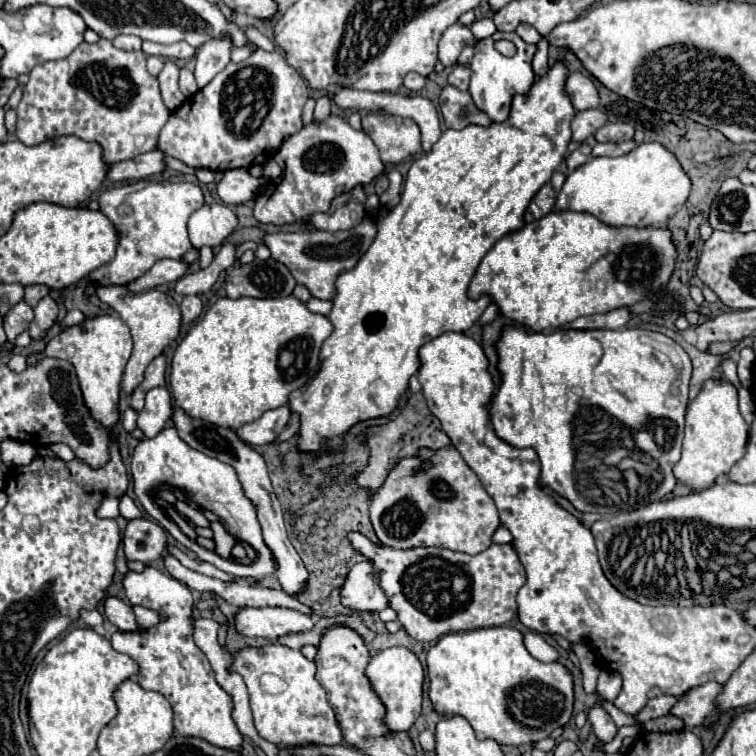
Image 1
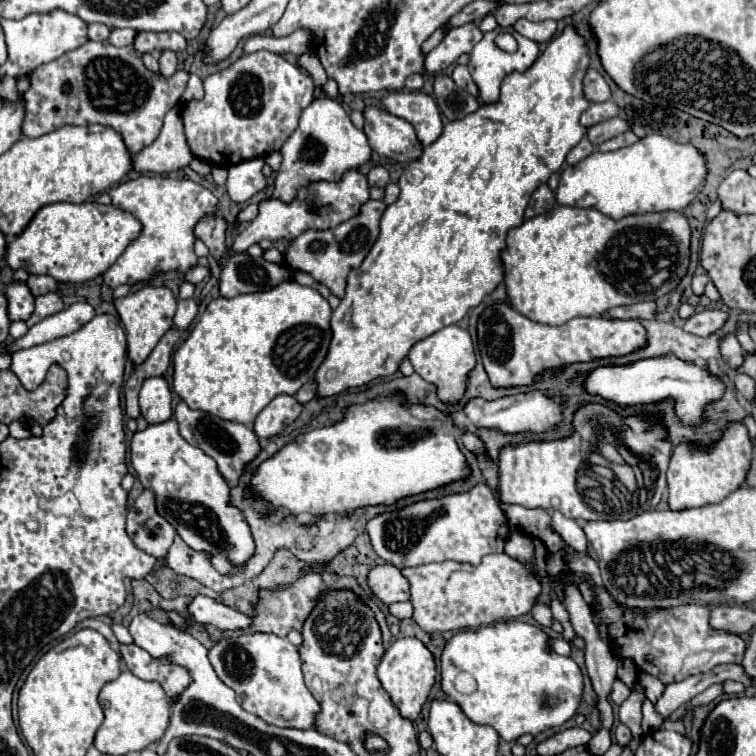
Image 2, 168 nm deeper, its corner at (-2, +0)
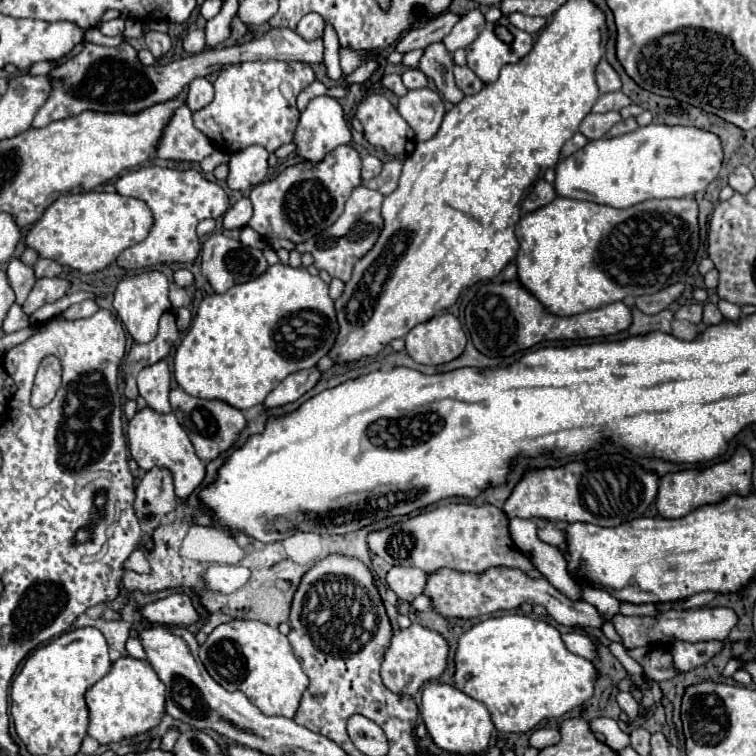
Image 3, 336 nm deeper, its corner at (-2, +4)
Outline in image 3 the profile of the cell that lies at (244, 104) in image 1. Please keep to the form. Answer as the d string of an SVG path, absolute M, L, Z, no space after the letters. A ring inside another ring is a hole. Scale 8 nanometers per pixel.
M254 61L228 65L214 81L214 101L194 113L194 125L218 147L230 153L250 145L262 145L266 151L276 151L280 145L294 139L300 117L296 97L314 79L316 77L310 65L296 61Z

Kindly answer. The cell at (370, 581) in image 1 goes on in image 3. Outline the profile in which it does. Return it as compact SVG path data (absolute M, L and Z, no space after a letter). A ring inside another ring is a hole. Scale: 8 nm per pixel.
M392 567L386 577L390 589L404 601L414 601L422 591L424 583L428 581L428 573L420 571L418 567Z

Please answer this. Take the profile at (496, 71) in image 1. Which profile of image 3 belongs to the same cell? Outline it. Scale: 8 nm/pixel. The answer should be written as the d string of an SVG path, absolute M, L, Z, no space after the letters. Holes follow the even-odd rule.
M500 19L498 23L486 23L486 29L466 47L466 59L468 67L484 79L484 83L496 81L496 75L500 73L500 67L506 63L518 63L528 51L532 49L532 37L526 31L520 31L512 27L506 19ZM496 25L506 25L508 31L514 35L512 43L504 43L496 37L494 29Z

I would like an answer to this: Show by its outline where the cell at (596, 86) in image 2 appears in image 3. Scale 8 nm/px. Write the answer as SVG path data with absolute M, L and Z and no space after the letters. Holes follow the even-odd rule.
M602 59L602 61L598 63L598 69L596 69L596 81L598 81L600 93L620 91L620 89L622 89L620 75L616 73L616 69L614 69L606 59Z

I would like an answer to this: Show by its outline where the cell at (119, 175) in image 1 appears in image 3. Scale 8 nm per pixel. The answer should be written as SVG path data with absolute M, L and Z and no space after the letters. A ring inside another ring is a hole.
M186 105L176 109L158 143L158 157L174 161L202 161L214 151L216 145L212 139L194 127L192 111Z

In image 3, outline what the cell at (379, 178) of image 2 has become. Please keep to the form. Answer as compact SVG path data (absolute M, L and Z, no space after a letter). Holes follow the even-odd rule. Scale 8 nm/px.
M366 155L362 159L362 175L360 175L362 181L368 183L372 177L376 177L380 173L380 169L382 169L382 161L376 159L376 157L372 157L372 155Z

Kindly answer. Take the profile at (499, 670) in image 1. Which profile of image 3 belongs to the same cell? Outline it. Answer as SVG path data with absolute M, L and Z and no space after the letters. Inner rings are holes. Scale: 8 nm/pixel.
M528 615L490 617L482 623L476 623L470 631L466 631L460 637L456 649L456 675L454 675L456 687L466 695L484 703L492 715L496 729L504 733L532 731L540 721L558 719L564 713L572 711L574 707L580 707L584 701L592 697L596 677L598 671L592 665L592 661L570 653L560 637L560 631L540 617L528 617ZM510 705L518 711L520 723L516 723L514 717L508 715Z

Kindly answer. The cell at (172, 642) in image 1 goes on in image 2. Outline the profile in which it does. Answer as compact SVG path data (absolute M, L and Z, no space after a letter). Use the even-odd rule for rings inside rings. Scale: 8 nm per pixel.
M134 643L120 645L120 655L128 671L132 671L144 681L160 683L172 701L176 701L176 695L180 695L180 691L184 691L184 687L192 683L192 677L188 675L186 667L168 663L168 659L152 659L148 651L136 647Z

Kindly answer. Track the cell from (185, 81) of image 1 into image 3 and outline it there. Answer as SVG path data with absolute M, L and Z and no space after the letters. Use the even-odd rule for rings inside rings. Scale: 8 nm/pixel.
M198 77L190 83L190 93L188 93L188 107L190 111L200 111L204 109L210 101L214 99L214 89L212 89L212 83L204 77Z

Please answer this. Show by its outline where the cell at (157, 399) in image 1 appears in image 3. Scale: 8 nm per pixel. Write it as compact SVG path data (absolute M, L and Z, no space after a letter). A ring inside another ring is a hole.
M166 361L144 367L138 373L138 391L146 399L148 407L158 413L170 413L168 393L170 393L170 369Z

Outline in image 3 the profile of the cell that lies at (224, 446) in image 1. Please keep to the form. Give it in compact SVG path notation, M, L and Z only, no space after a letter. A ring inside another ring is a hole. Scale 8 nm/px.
M180 387L170 391L170 405L172 405L172 413L176 415L182 429L188 433L188 437L196 449L196 455L202 461L216 459L218 455L228 451L232 447L232 443L238 439L240 431L246 427L246 419L240 409L236 409L224 401L218 401L218 399L192 397L192 395L184 393Z

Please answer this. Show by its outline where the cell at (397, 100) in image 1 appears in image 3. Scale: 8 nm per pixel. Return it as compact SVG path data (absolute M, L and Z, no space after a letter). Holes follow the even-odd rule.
M428 87L408 91L404 97L400 97L398 111L414 129L416 141L432 139L440 129L442 117L446 113L442 97Z

